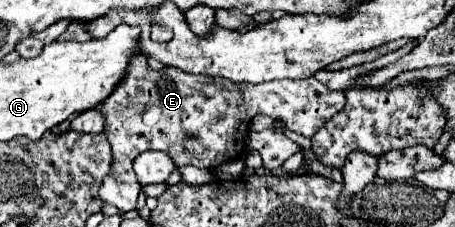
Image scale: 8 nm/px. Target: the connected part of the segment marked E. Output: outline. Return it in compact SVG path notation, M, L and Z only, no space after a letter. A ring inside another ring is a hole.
M144 55L132 57L126 77L114 87L108 101L94 107L106 117L104 133L112 145L112 167L108 179L104 179L100 187L100 197L104 203L110 203L120 211L132 211L136 207L140 183L134 177L132 161L142 151L164 151L178 167L194 165L218 169L222 163L244 153L244 141L254 115L262 113L272 119L282 119L286 129L312 137L334 113L344 107L344 103L344 91L332 91L314 77L302 81L284 79L246 85L220 77L190 75L176 67L152 71L146 67ZM188 139L198 139L202 153L188 151L184 147Z

